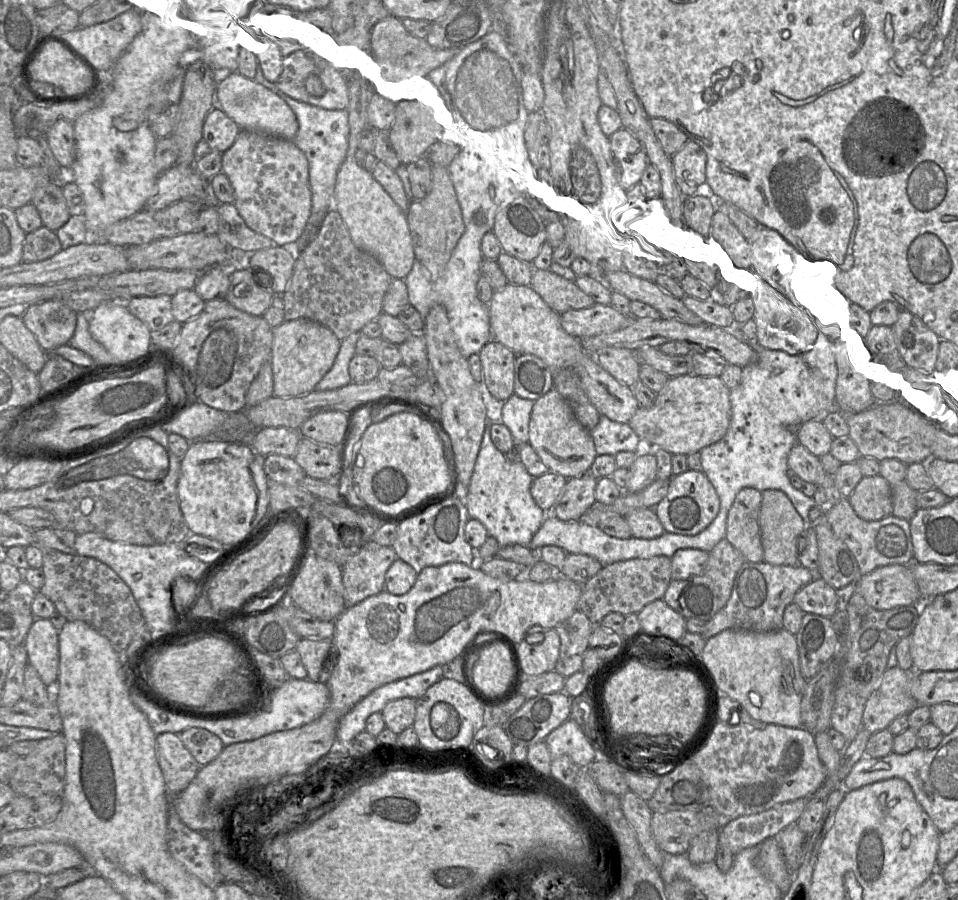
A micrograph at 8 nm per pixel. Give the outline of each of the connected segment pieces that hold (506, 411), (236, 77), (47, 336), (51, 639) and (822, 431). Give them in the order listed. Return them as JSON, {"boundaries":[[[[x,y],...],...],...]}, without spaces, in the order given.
{"boundaries":[[[[513,394],[503,402],[502,422],[510,430],[515,446],[529,442],[529,423],[534,400]]],[[[238,71],[217,73],[215,103],[242,129],[265,132],[284,140],[293,140],[298,131],[294,112],[277,94]]],[[[50,299],[31,305],[21,318],[42,349],[45,352],[51,352],[61,345],[68,344],[76,328],[77,312],[66,306],[61,299]]],[[[35,618],[24,640],[28,664],[36,669],[46,686],[58,678],[58,635],[50,619]]],[[[824,415],[807,418],[798,431],[798,443],[818,457],[830,452],[833,439],[834,436],[824,421]]]]}

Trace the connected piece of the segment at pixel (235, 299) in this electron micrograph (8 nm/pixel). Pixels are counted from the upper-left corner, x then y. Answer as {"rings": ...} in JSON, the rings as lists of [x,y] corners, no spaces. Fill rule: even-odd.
{"rings":[[[229,269],[229,277],[225,299],[238,310],[262,316],[270,307],[273,295],[256,284],[250,269]]]}

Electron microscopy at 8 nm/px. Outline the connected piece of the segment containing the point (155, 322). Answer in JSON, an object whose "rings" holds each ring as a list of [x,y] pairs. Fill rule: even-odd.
{"rings":[[[171,296],[134,297],[126,302],[131,314],[141,320],[150,332],[157,332],[175,321],[172,314]]]}

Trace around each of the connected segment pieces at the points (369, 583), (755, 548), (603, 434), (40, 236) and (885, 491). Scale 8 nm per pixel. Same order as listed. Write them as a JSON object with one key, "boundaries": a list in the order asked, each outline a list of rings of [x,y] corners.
{"boundaries":[[[[374,541],[364,544],[354,556],[341,566],[345,607],[352,607],[365,598],[384,590],[385,574],[397,558],[392,546],[382,546]]],[[[743,488],[737,494],[727,517],[726,539],[748,562],[764,562],[759,513],[762,492]]],[[[603,415],[590,433],[597,455],[615,456],[621,451],[639,454],[645,446],[628,423],[616,422]]],[[[45,226],[26,234],[22,249],[22,262],[48,259],[62,250],[56,232]]],[[[880,474],[863,476],[848,500],[861,519],[881,520],[893,511],[891,488],[892,485]]]]}

